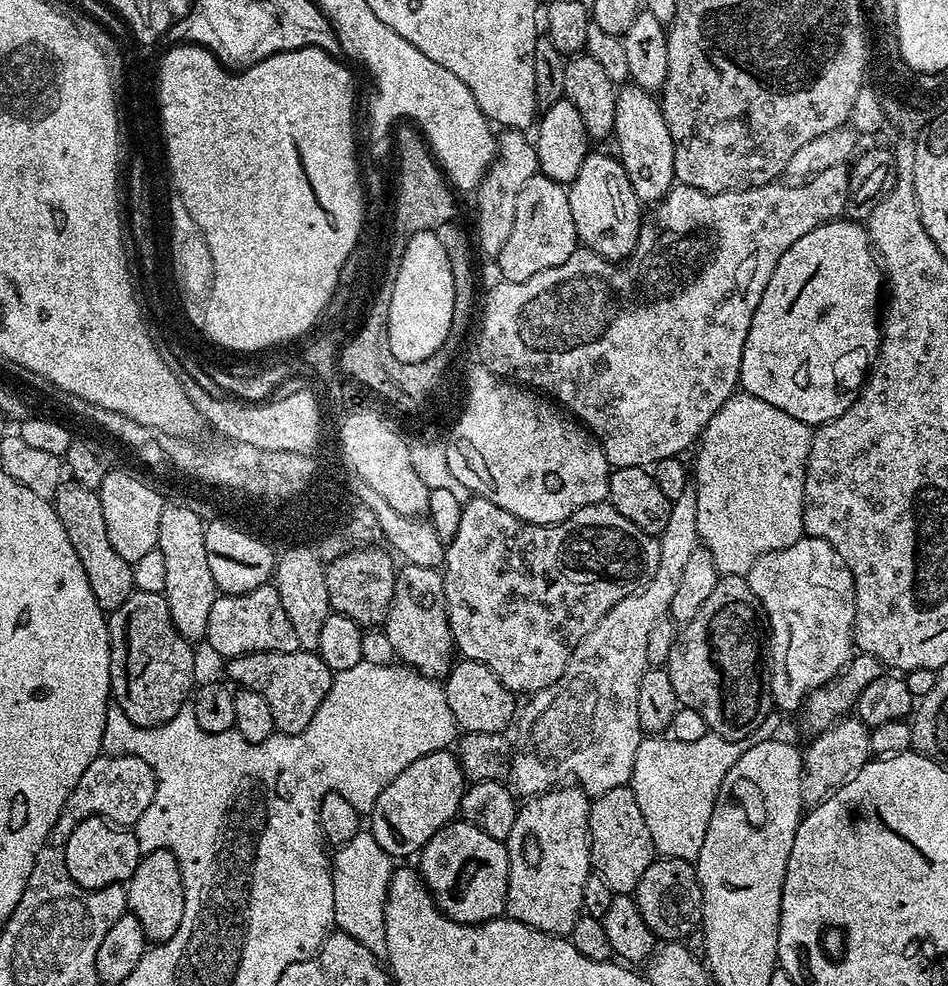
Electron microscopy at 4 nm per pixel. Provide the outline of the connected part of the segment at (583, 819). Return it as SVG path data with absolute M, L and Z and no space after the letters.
M561 786L551 788L548 792L543 792L540 796L533 796L525 799L519 805L516 817L514 818L514 830L510 830L506 841L508 846L508 897L504 903L507 919L517 920L526 926L530 926L534 930L542 930L551 936L571 937L574 930L574 922L578 922L578 918L584 912L582 906L583 890L585 889L588 876L593 875L592 855L588 853L590 850L590 838L588 837L588 815L592 809L590 797L583 788L579 786Z

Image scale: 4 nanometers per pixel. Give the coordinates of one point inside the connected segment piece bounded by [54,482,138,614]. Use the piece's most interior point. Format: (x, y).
(79, 508)

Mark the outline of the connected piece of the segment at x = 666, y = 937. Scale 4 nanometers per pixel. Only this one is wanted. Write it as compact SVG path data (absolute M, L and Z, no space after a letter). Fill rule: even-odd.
M669 856L653 860L650 866L646 866L646 874L638 880L634 899L638 914L642 914L642 922L646 922L652 935L661 941L683 941L701 927L704 918L702 886L698 882L696 865L691 860Z

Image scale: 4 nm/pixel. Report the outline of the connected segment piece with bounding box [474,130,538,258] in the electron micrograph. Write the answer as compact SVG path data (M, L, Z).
M504 130L499 133L498 158L492 161L488 173L480 179L480 186L474 192L474 197L476 196L476 236L474 232L474 240L479 251L481 248L486 255L492 258L499 257L502 246L506 246L506 238L510 238L510 230L514 226L514 210L518 206L518 194L522 191L522 185L538 172L535 143L529 137L527 140L524 136L527 135L520 130Z

